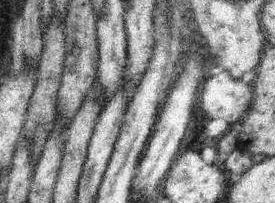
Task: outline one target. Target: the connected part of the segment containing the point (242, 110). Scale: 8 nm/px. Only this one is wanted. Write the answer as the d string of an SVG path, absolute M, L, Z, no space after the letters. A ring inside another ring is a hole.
M226 70L211 76L198 94L198 103L208 119L220 118L229 125L240 122L254 99L252 84L234 79Z

